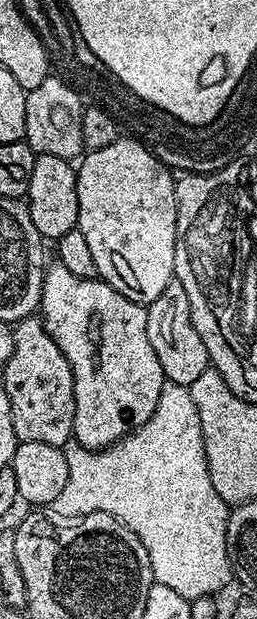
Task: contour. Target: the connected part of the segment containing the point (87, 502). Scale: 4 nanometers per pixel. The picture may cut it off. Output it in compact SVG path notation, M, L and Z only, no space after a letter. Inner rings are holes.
M163 380L160 398L156 401L156 409L152 413L152 417L148 417L148 421L143 427L131 431L129 435L124 436L123 439L118 440L111 447L103 447L100 451L89 451L84 445L71 441L66 444L64 450L68 461L68 482L64 484L60 497L56 497L56 501L48 504L49 510L55 511L53 514L59 520L73 521L81 519L83 515L91 515L97 511L116 517L116 521L120 521L125 527L132 529L132 533L136 533L136 537L140 537L140 545L144 545L144 549L148 549L148 561L152 565L155 583L168 585L168 589L180 593L180 597L185 599L193 601L205 595L217 596L219 594L217 591L224 590L229 583L232 583L230 554L226 548L226 530L228 529L231 508L220 497L220 493L216 493L216 485L212 485L212 477L208 473L208 461L204 453L204 435L200 433L200 413L196 413L196 405L193 403L189 387ZM161 471L190 471L190 476L187 479L169 479L166 475L158 475Z

